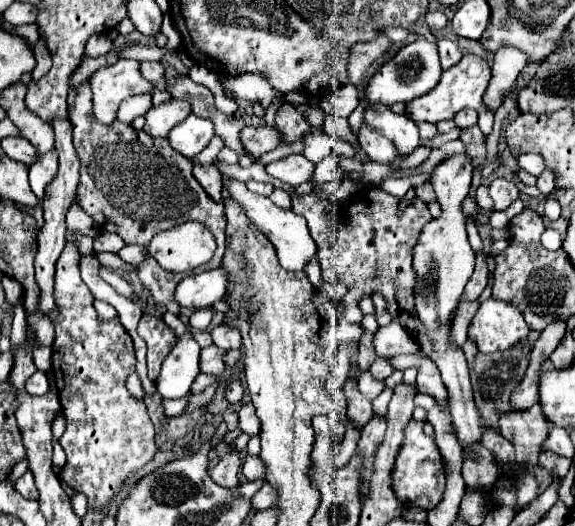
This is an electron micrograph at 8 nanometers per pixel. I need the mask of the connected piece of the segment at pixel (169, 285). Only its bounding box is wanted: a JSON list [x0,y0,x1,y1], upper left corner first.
[139,258,193,314]

